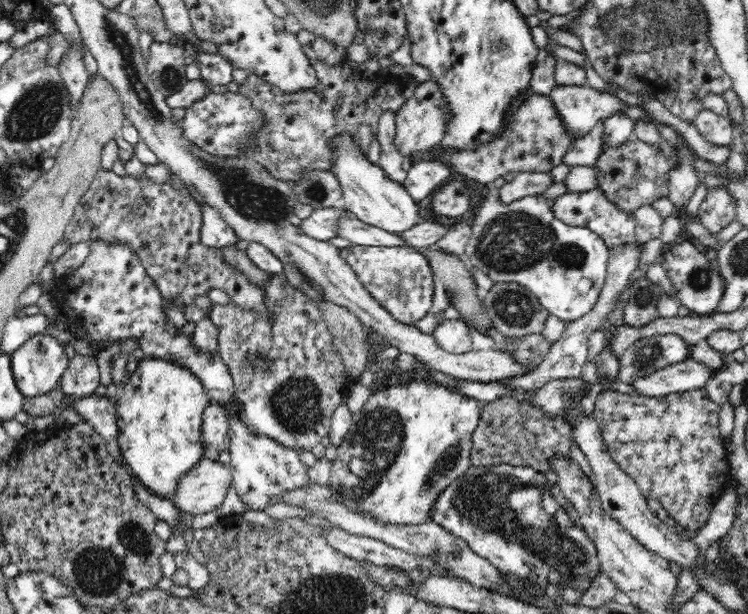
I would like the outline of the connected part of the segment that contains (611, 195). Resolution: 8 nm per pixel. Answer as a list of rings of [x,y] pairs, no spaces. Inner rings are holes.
[[[635,139],[619,147],[606,146],[596,158],[596,186],[604,196],[622,212],[633,214],[640,206],[652,206],[656,200],[669,195],[668,171],[671,170],[668,158],[652,145]]]

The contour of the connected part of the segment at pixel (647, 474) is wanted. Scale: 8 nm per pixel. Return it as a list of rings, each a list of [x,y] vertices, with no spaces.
[[[705,389],[658,398],[605,390],[595,396],[591,416],[598,423],[612,461],[638,483],[643,496],[660,502],[667,515],[681,527],[696,531],[708,520],[711,508],[732,480],[724,448],[726,439],[719,429],[720,409],[721,406],[712,402]]]

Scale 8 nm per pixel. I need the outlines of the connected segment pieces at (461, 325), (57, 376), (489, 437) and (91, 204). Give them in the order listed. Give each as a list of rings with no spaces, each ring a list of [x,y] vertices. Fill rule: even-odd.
[[[463,319],[443,321],[433,332],[436,343],[445,352],[467,354],[473,352],[481,342],[470,337],[469,326]]]
[[[34,334],[28,338],[9,358],[10,369],[14,375],[14,383],[18,391],[25,397],[34,397],[46,394],[58,388],[59,381],[68,368],[67,354],[60,342],[45,334]]]
[[[504,395],[481,408],[478,426],[472,433],[471,466],[530,466],[544,477],[544,472],[553,472],[551,459],[569,458],[573,446],[571,426],[558,415],[546,413],[530,399]]]
[[[98,170],[92,180],[92,186],[80,198],[80,204],[76,206],[73,218],[66,228],[64,239],[70,244],[84,242],[85,240],[103,240],[110,246],[127,244],[132,254],[137,256],[140,264],[143,264],[147,275],[151,277],[160,296],[164,299],[175,294],[181,294],[177,307],[192,306],[194,296],[206,294],[210,288],[222,288],[230,300],[241,308],[252,308],[257,312],[266,312],[263,296],[254,285],[240,272],[228,266],[223,261],[220,249],[208,248],[200,242],[199,232],[201,227],[201,212],[199,205],[194,200],[189,200],[186,194],[174,189],[170,183],[156,185],[148,182],[143,174],[142,180],[133,177],[118,177],[112,170]]]

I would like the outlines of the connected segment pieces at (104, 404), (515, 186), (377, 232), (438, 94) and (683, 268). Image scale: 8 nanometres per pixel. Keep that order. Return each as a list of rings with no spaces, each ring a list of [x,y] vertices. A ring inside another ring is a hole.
[[[94,394],[80,398],[76,404],[69,407],[82,414],[83,420],[88,421],[100,433],[100,438],[105,441],[110,455],[115,457],[116,462],[124,464],[120,449],[118,449],[117,403],[106,395]]]
[[[518,172],[512,182],[499,188],[499,201],[512,204],[524,196],[540,195],[552,183],[549,172]]]
[[[349,211],[338,222],[338,236],[349,240],[356,246],[374,246],[376,248],[400,248],[409,246],[402,235],[384,232],[375,226],[360,222]]]
[[[430,79],[420,83],[420,86],[415,90],[412,98],[406,100],[406,105],[403,110],[396,115],[396,145],[400,147],[402,153],[406,153],[407,158],[412,151],[429,149],[440,145],[444,135],[446,134],[446,128],[448,128],[448,122],[450,122],[449,115],[451,109],[448,99],[442,91],[442,85],[436,81],[436,79]]]
[[[690,240],[685,243],[674,244],[666,248],[663,252],[662,259],[659,260],[663,268],[675,286],[676,298],[679,305],[686,306],[690,309],[691,314],[698,316],[708,316],[717,313],[720,299],[722,298],[726,281],[722,278],[720,271],[715,267],[712,258],[709,255],[698,251]]]

